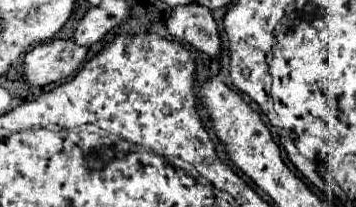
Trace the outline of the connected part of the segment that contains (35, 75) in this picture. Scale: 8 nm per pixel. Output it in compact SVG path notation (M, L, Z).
M55 39L41 43L25 55L25 77L31 85L47 85L73 75L87 61L89 47L77 45L73 39Z

